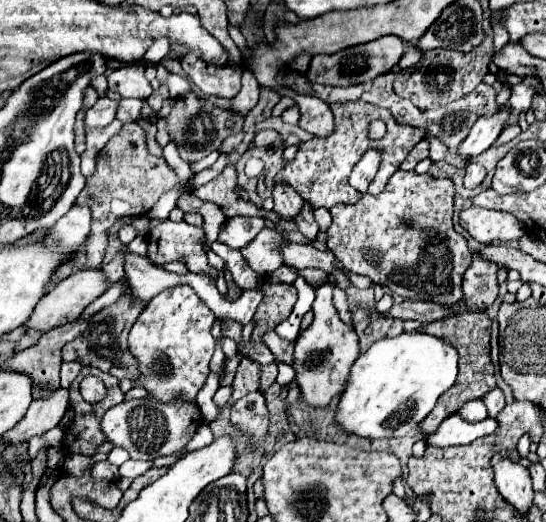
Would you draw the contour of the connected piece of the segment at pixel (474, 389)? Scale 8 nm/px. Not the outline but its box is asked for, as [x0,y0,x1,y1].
[419,311,495,437]

